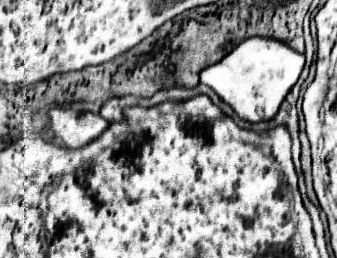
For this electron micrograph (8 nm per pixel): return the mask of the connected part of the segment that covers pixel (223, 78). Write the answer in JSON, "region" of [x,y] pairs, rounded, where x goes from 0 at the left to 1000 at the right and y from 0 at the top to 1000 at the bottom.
{"region":[[[742,143],[659,236],[611,260],[593,283],[593,322],[617,329],[665,399],[677,399],[700,430],[712,461],[736,477],[777,477],[825,446],[837,399],[849,391],[849,368],[884,322],[896,267],[902,213],[866,198],[855,174],[819,151]]]}

